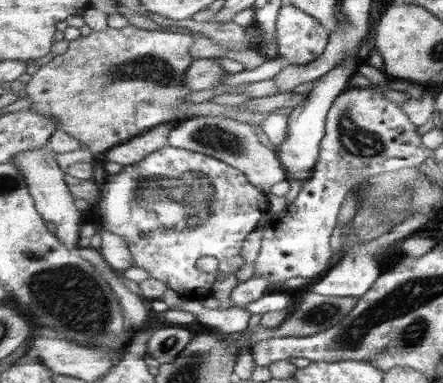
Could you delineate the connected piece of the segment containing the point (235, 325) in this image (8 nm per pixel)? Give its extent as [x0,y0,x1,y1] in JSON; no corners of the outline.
[178,300,251,336]

